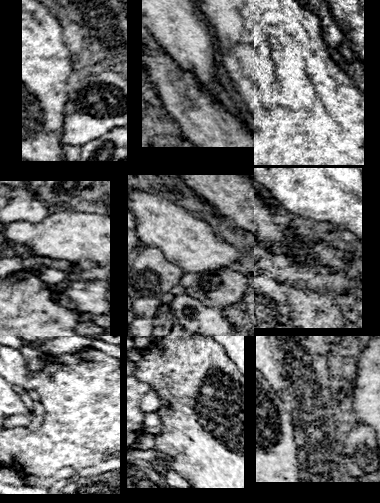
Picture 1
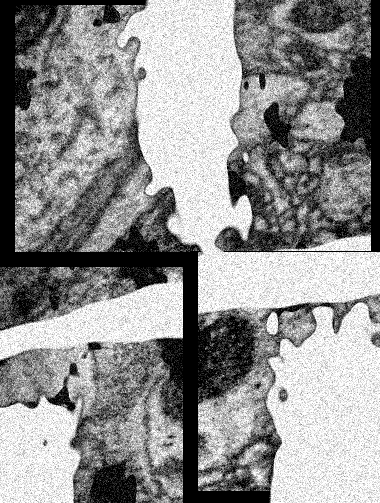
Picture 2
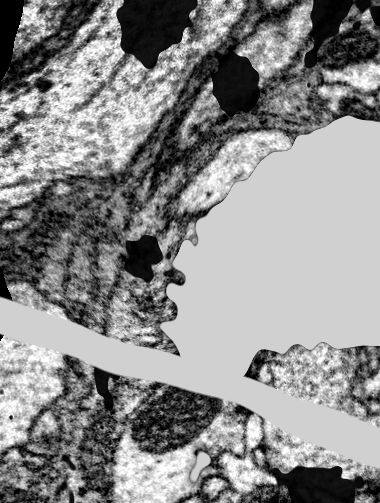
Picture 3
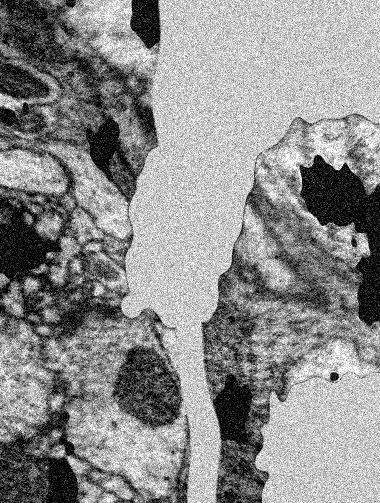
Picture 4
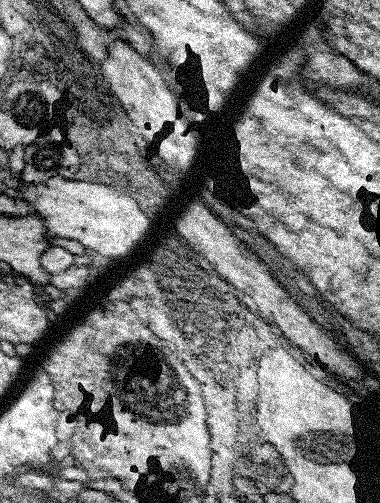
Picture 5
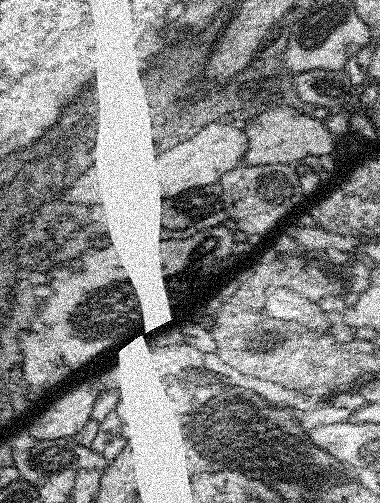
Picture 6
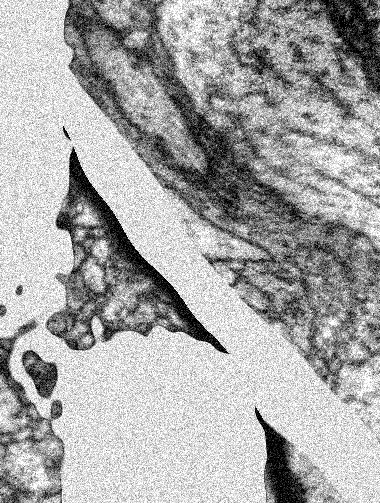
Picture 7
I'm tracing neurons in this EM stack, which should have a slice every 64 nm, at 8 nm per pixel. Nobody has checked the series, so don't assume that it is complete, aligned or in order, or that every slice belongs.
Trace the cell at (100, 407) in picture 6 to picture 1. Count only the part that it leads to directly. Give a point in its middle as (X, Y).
(172, 479)

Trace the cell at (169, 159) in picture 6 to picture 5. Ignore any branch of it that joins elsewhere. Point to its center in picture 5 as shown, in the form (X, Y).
(104, 220)

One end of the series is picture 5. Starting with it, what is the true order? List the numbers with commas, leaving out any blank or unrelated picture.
5, 2, 4, 1, 3, 7, 6

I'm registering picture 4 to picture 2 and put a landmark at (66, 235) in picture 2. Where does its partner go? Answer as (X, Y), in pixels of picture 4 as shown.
(339, 274)

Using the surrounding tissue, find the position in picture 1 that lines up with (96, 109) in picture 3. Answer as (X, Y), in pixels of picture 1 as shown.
(330, 159)

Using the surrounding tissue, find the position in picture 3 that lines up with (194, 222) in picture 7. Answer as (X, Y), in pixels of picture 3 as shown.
(208, 169)

